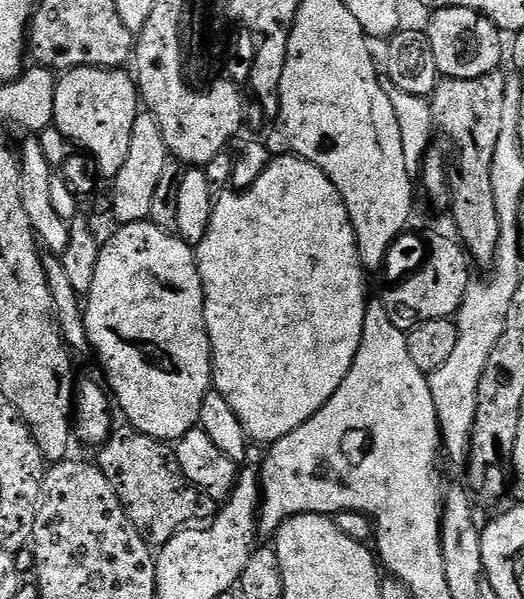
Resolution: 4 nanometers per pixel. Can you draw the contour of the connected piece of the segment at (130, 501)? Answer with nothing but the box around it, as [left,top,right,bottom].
[98,425,218,545]

